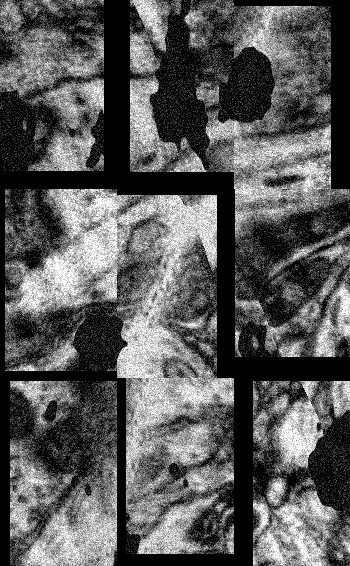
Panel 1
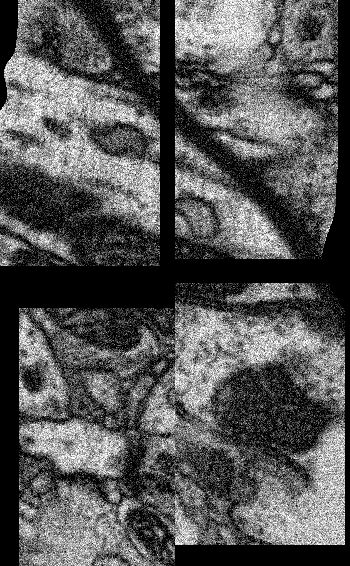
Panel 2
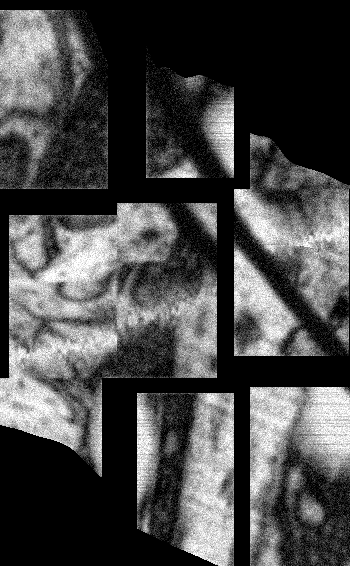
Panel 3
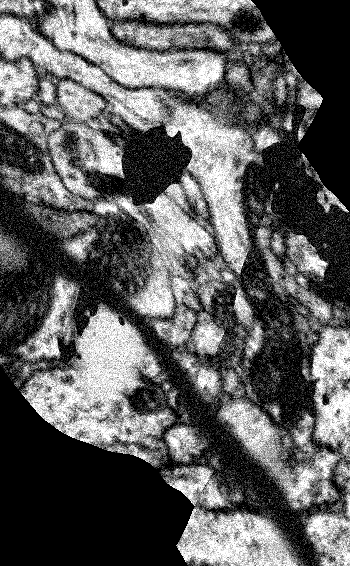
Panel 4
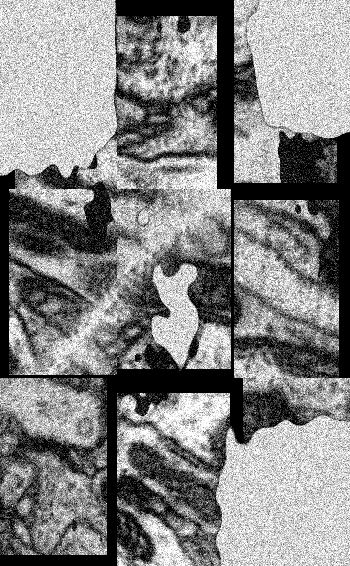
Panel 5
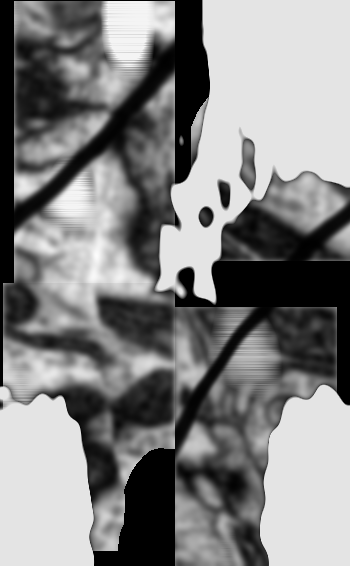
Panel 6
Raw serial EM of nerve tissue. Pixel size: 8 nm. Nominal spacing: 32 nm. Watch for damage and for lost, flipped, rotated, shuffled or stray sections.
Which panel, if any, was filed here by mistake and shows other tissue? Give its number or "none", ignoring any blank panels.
4

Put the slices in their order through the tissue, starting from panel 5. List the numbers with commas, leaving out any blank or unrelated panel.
5, 2, 1, 6, 3

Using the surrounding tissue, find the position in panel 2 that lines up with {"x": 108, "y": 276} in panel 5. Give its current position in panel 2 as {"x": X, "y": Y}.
{"x": 99, "y": 236}

